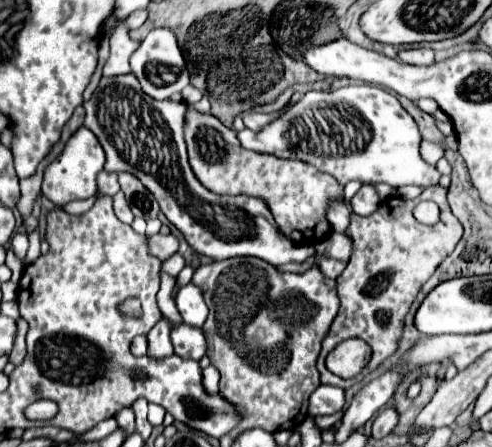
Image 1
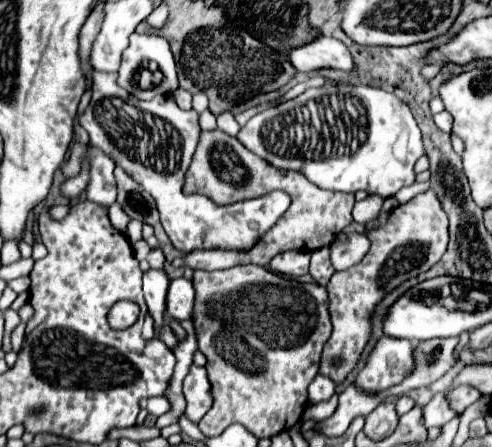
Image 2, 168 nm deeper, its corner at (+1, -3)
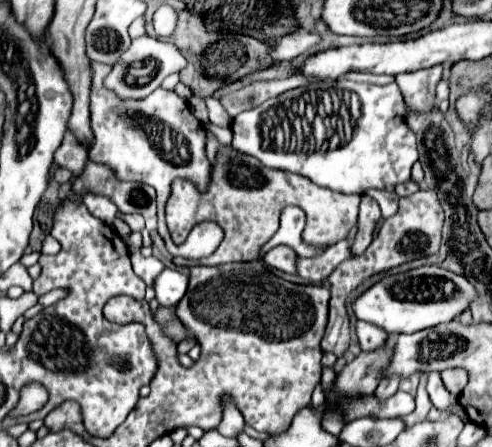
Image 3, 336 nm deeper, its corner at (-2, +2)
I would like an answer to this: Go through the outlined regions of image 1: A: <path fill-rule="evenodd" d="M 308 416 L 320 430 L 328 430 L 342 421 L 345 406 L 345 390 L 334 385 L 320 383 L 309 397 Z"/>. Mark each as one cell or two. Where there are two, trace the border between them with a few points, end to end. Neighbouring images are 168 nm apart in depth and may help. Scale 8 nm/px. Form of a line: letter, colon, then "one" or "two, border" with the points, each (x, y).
A: two, border (342, 410), (327, 414), (312, 417)

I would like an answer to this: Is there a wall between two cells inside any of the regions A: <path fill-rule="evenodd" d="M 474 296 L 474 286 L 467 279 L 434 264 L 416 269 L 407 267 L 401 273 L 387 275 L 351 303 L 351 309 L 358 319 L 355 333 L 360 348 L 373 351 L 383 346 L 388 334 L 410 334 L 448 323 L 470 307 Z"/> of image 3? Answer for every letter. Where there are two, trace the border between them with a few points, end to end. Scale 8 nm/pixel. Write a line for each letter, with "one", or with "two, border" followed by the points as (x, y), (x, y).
A: two, border (358, 320), (365, 320), (380, 326), (388, 333)

